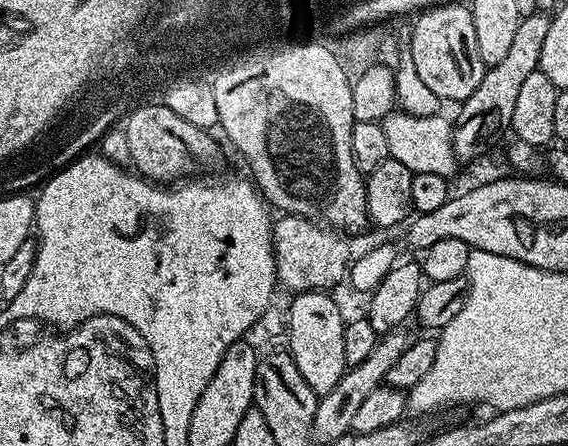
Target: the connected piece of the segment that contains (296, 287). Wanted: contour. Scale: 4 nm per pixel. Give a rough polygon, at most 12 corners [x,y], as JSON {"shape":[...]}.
{"shape":[[283,215],[271,226],[275,280],[334,290],[353,260],[340,230]]}

